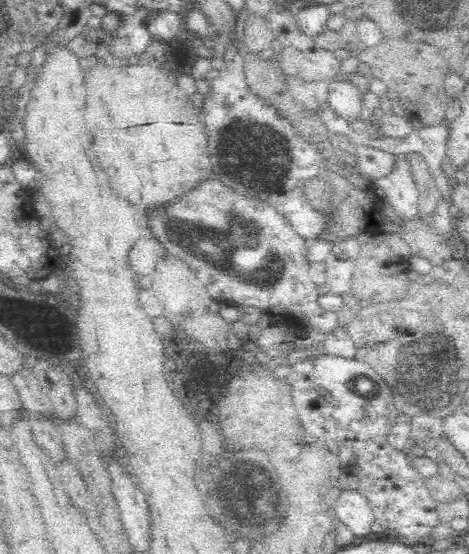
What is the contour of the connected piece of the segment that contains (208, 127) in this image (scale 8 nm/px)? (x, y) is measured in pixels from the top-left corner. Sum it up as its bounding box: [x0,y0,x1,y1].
[201,43,328,242]

